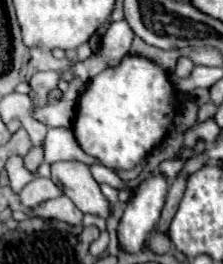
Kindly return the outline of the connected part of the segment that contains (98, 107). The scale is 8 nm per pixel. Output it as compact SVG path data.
M128 55L118 67L110 67L90 79L78 99L74 135L82 151L94 155L110 169L132 169L164 139L176 111L174 87L166 71L150 59Z

